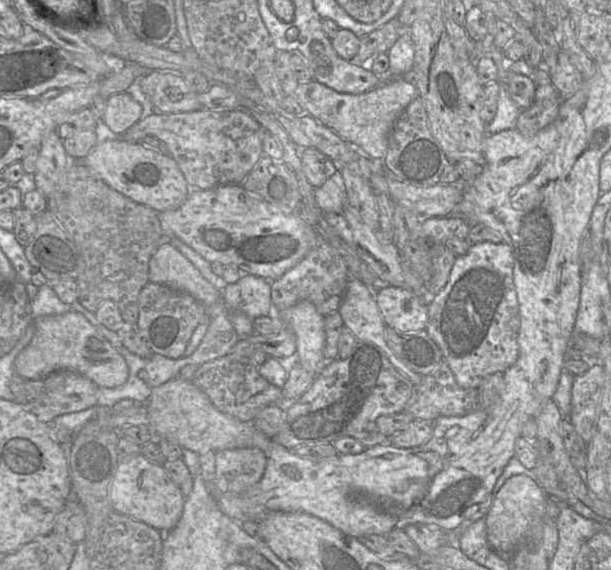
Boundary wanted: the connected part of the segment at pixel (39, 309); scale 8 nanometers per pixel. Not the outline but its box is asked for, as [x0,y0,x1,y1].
[31,284,99,327]

